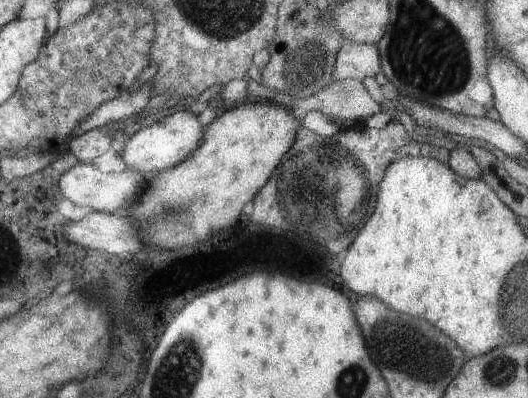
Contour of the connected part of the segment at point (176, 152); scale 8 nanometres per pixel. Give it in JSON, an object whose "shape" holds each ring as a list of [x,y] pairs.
{"shape":[[[181,111],[168,115],[150,126],[142,127],[131,138],[126,139],[126,144],[120,155],[123,162],[131,169],[139,171],[144,176],[154,171],[165,170],[177,166],[185,157],[195,152],[201,144],[204,126],[197,122],[197,116],[189,111]]]}

